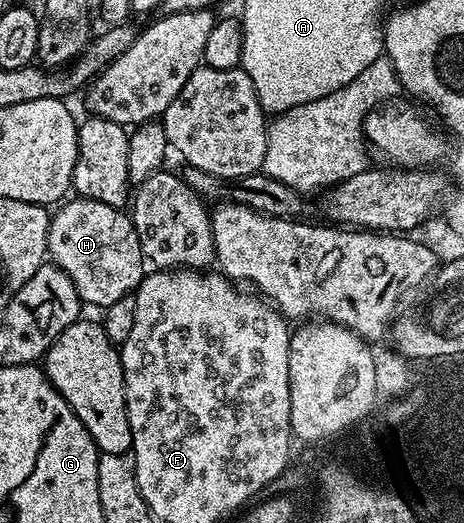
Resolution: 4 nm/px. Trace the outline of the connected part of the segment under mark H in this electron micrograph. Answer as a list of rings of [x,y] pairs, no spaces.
[[[73,197],[62,202],[57,209],[57,212],[55,210],[52,212],[49,221],[48,258],[56,267],[63,269],[63,273],[67,273],[67,277],[71,277],[82,304],[89,306],[90,303],[93,307],[104,309],[125,295],[134,294],[147,274],[147,260],[145,254],[141,252],[139,237],[133,227],[132,218],[124,210],[107,205],[103,201],[80,197]]]

